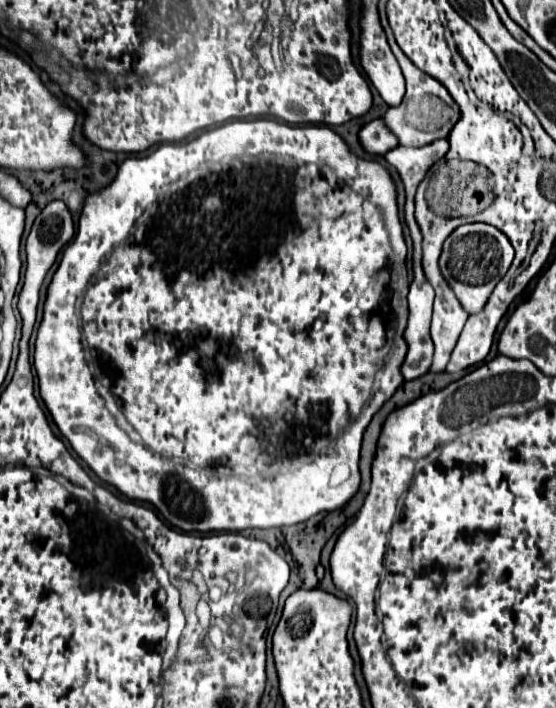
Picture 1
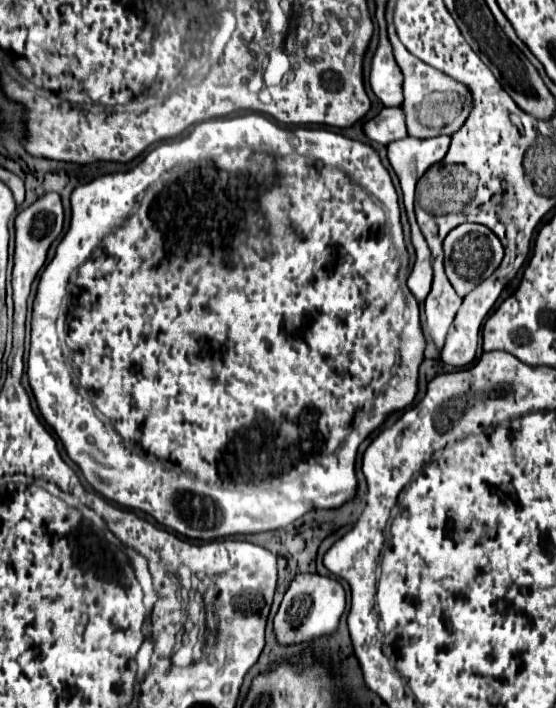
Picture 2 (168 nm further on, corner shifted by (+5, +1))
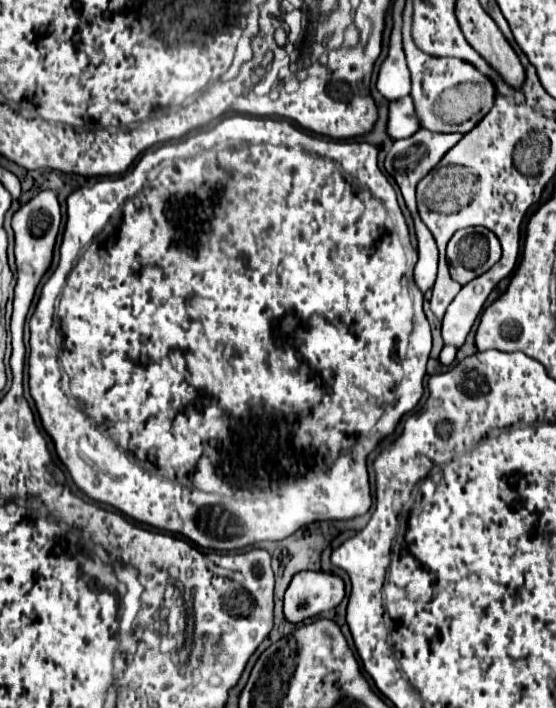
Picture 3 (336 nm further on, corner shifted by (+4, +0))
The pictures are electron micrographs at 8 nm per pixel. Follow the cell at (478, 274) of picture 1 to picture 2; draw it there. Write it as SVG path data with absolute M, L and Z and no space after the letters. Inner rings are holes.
M462 223L456 229L448 233L444 239L444 267L446 275L454 287L454 291L464 297L468 291L472 291L480 281L490 277L498 265L502 263L504 257L504 247L500 239L484 225L478 223Z

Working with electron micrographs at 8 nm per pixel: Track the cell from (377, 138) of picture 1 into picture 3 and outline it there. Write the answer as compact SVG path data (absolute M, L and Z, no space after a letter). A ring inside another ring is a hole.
M409 96L393 100L389 104L389 120L387 120L387 136L393 140L409 138L419 130L417 118L413 118L413 100Z

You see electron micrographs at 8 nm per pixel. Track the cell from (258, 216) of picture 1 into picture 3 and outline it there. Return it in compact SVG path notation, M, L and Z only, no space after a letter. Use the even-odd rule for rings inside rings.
M225 112L223 116L203 124L201 128L189 130L181 139L171 140L161 147L148 149L141 156L141 160L133 166L133 170L129 170L127 174L117 177L101 177L94 184L85 186L81 190L75 190L67 198L67 224L65 224L65 232L63 232L61 260L59 260L59 266L55 268L55 272L51 274L51 278L43 284L37 308L29 320L29 328L31 328L29 390L35 400L41 424L47 430L47 434L53 438L59 460L65 464L65 468L69 470L75 484L89 498L109 504L109 506L117 508L119 512L127 514L129 518L145 522L159 530L183 534L183 536L191 538L201 548L237 550L237 548L245 548L245 546L251 546L251 544L257 544L263 540L283 540L283 538L291 536L295 530L299 530L303 524L309 524L315 520L349 520L349 518L361 516L371 508L367 454L373 452L373 448L377 446L377 442L383 436L387 436L395 430L401 416L405 412L413 410L419 404L424 393L422 383L432 349L432 330L425 318L423 294L417 290L417 286L413 282L413 271L417 260L417 249L411 246L409 230L407 230L405 218L398 204L397 196L395 196L395 190L377 166L377 148L373 144L343 142L343 140L331 140L331 138L323 138L323 136L315 136L315 134L305 134L303 130L299 130L297 126L293 126L284 119L260 118ZM193 220L195 220L195 252L193 252ZM385 374L405 374L405 378L401 378L401 382L389 382L389 378L385 378Z

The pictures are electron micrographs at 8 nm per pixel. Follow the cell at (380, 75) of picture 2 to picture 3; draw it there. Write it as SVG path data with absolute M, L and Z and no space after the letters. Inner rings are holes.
M393 30L389 40L389 54L379 70L377 90L387 100L399 100L409 94L409 86L411 80L409 80L409 68L405 64L405 54L401 50L401 32Z

